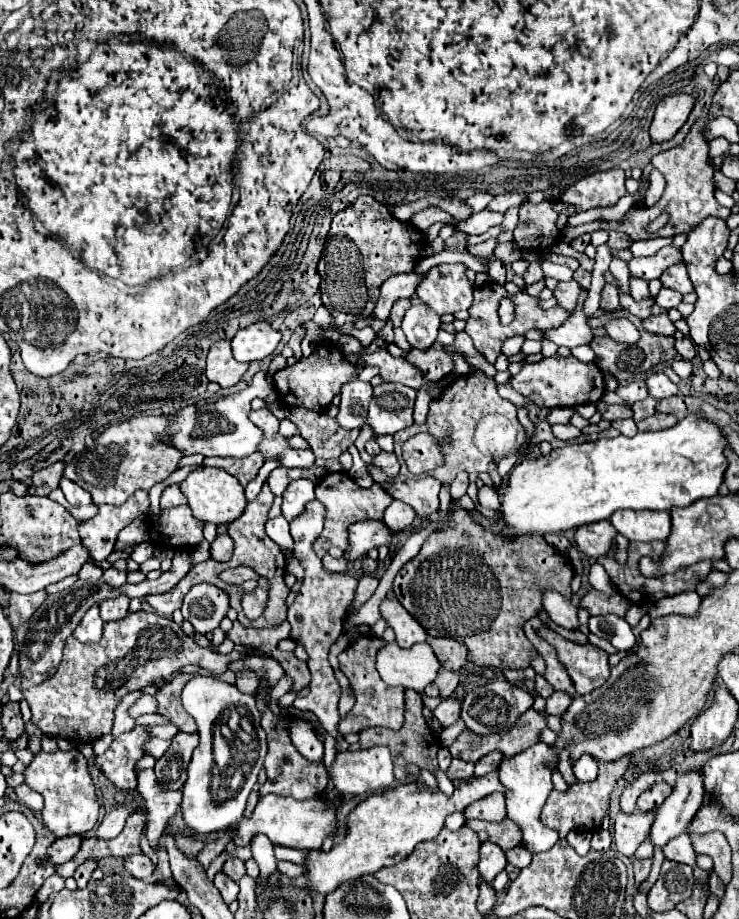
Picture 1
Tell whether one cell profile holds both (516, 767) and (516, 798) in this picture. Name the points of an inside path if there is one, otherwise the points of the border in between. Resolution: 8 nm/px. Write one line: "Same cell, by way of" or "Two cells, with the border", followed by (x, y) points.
Same cell, by way of (521, 781)

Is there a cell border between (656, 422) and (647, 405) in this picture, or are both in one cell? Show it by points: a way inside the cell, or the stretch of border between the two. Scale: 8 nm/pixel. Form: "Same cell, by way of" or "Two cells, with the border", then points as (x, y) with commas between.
Two cells, with the border (637, 424), (639, 423), (639, 421), (642, 421), (643, 419), (648, 419), (649, 417), (651, 417), (651, 415), (654, 415), (656, 412)

